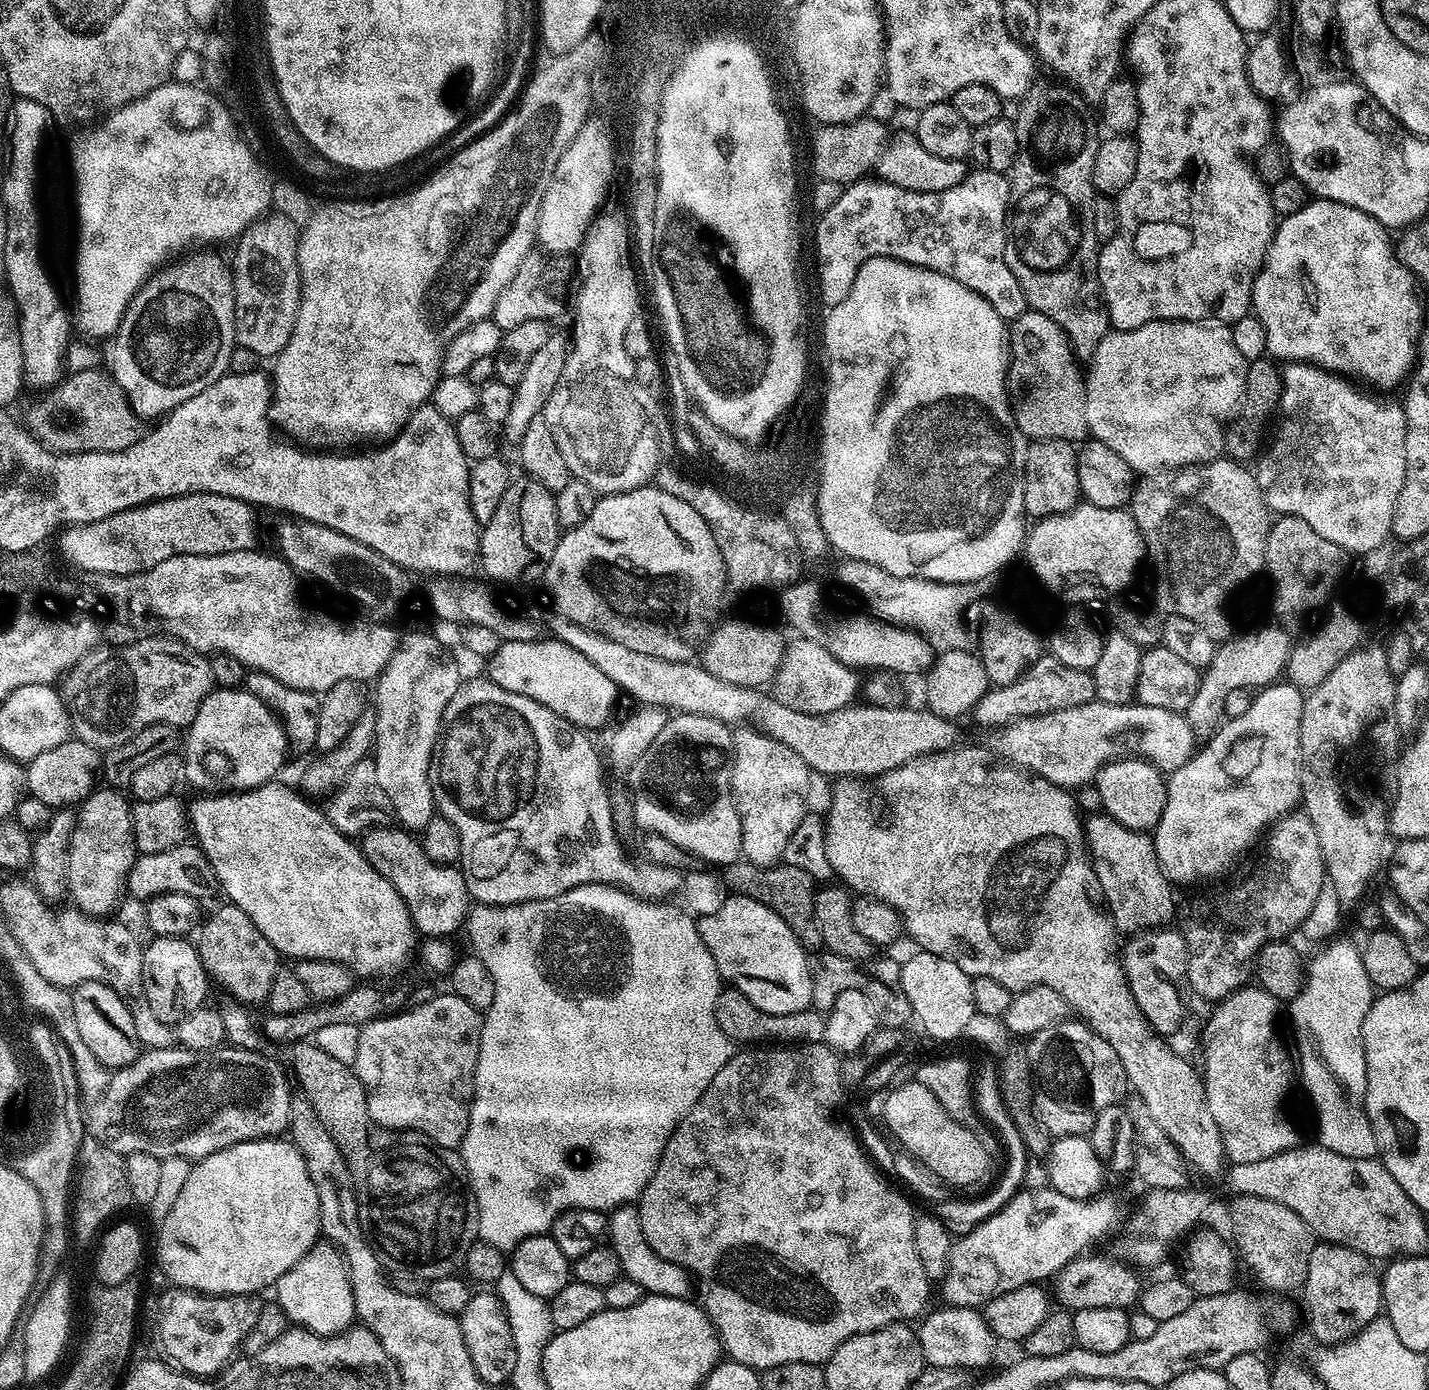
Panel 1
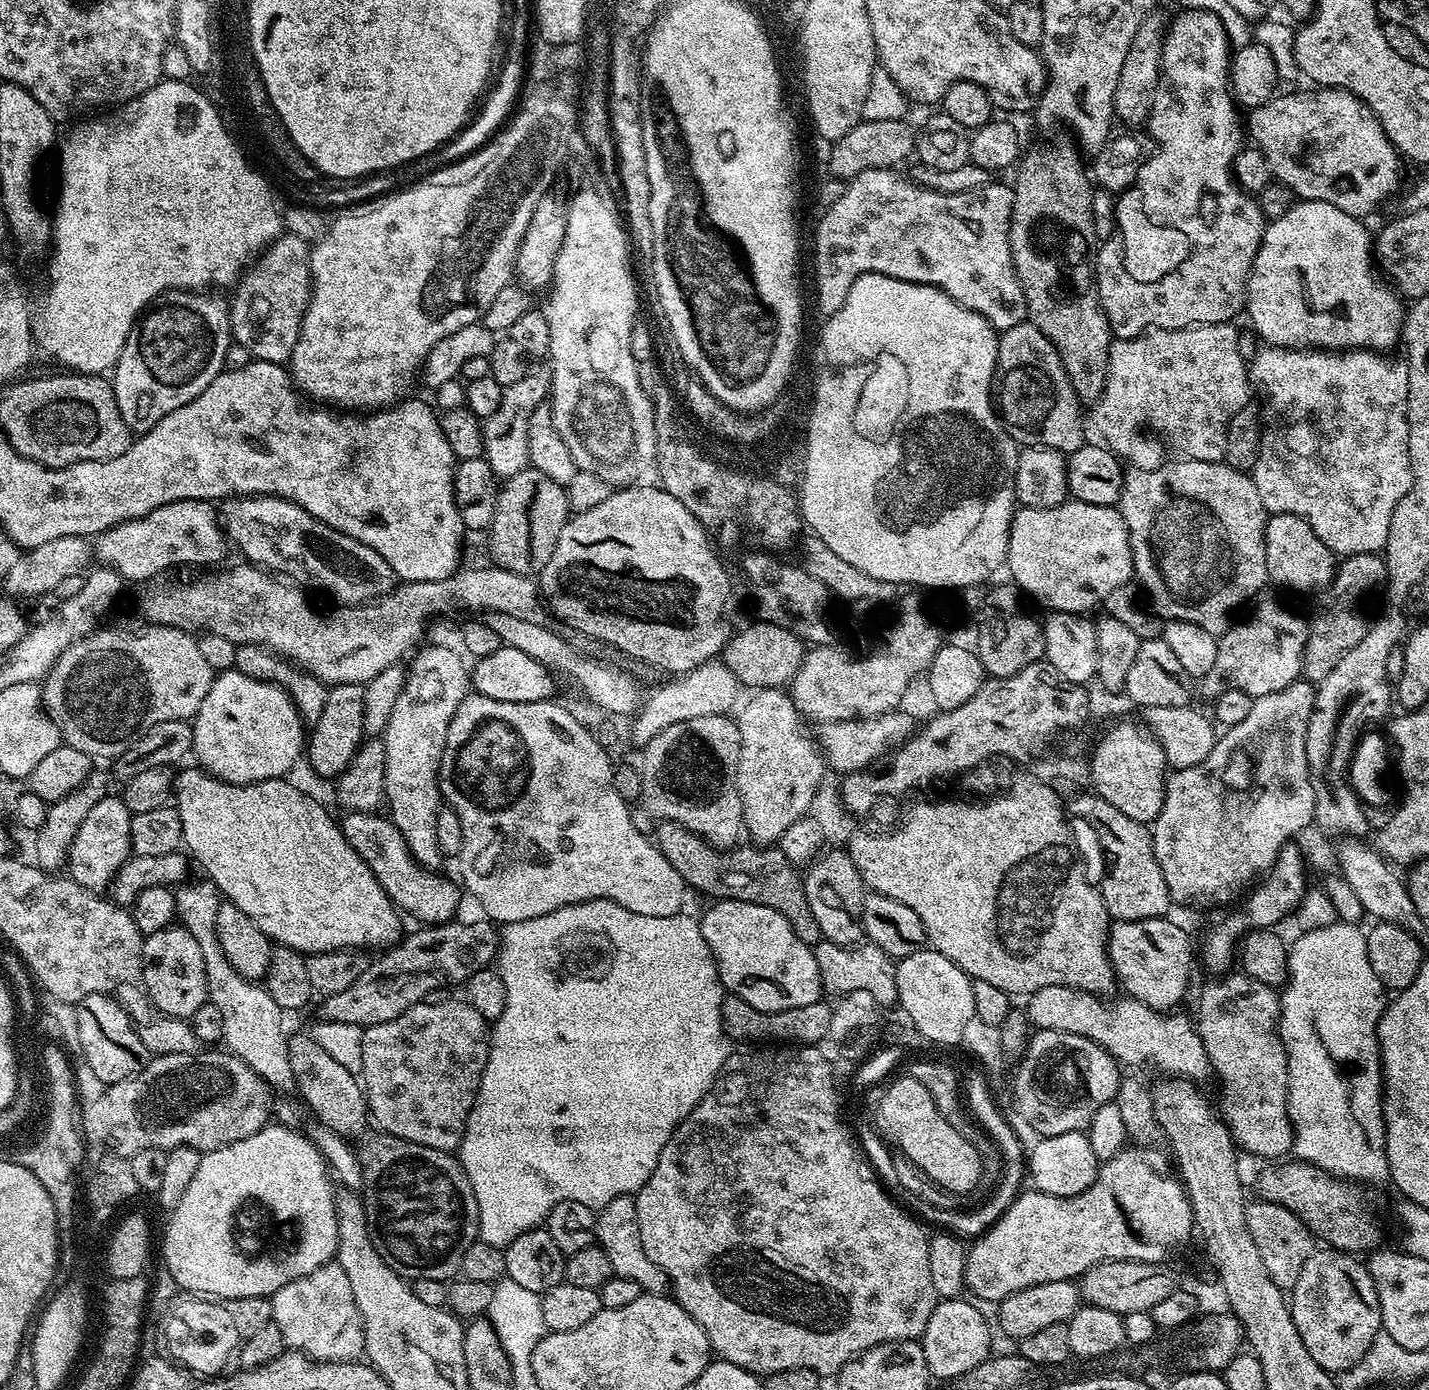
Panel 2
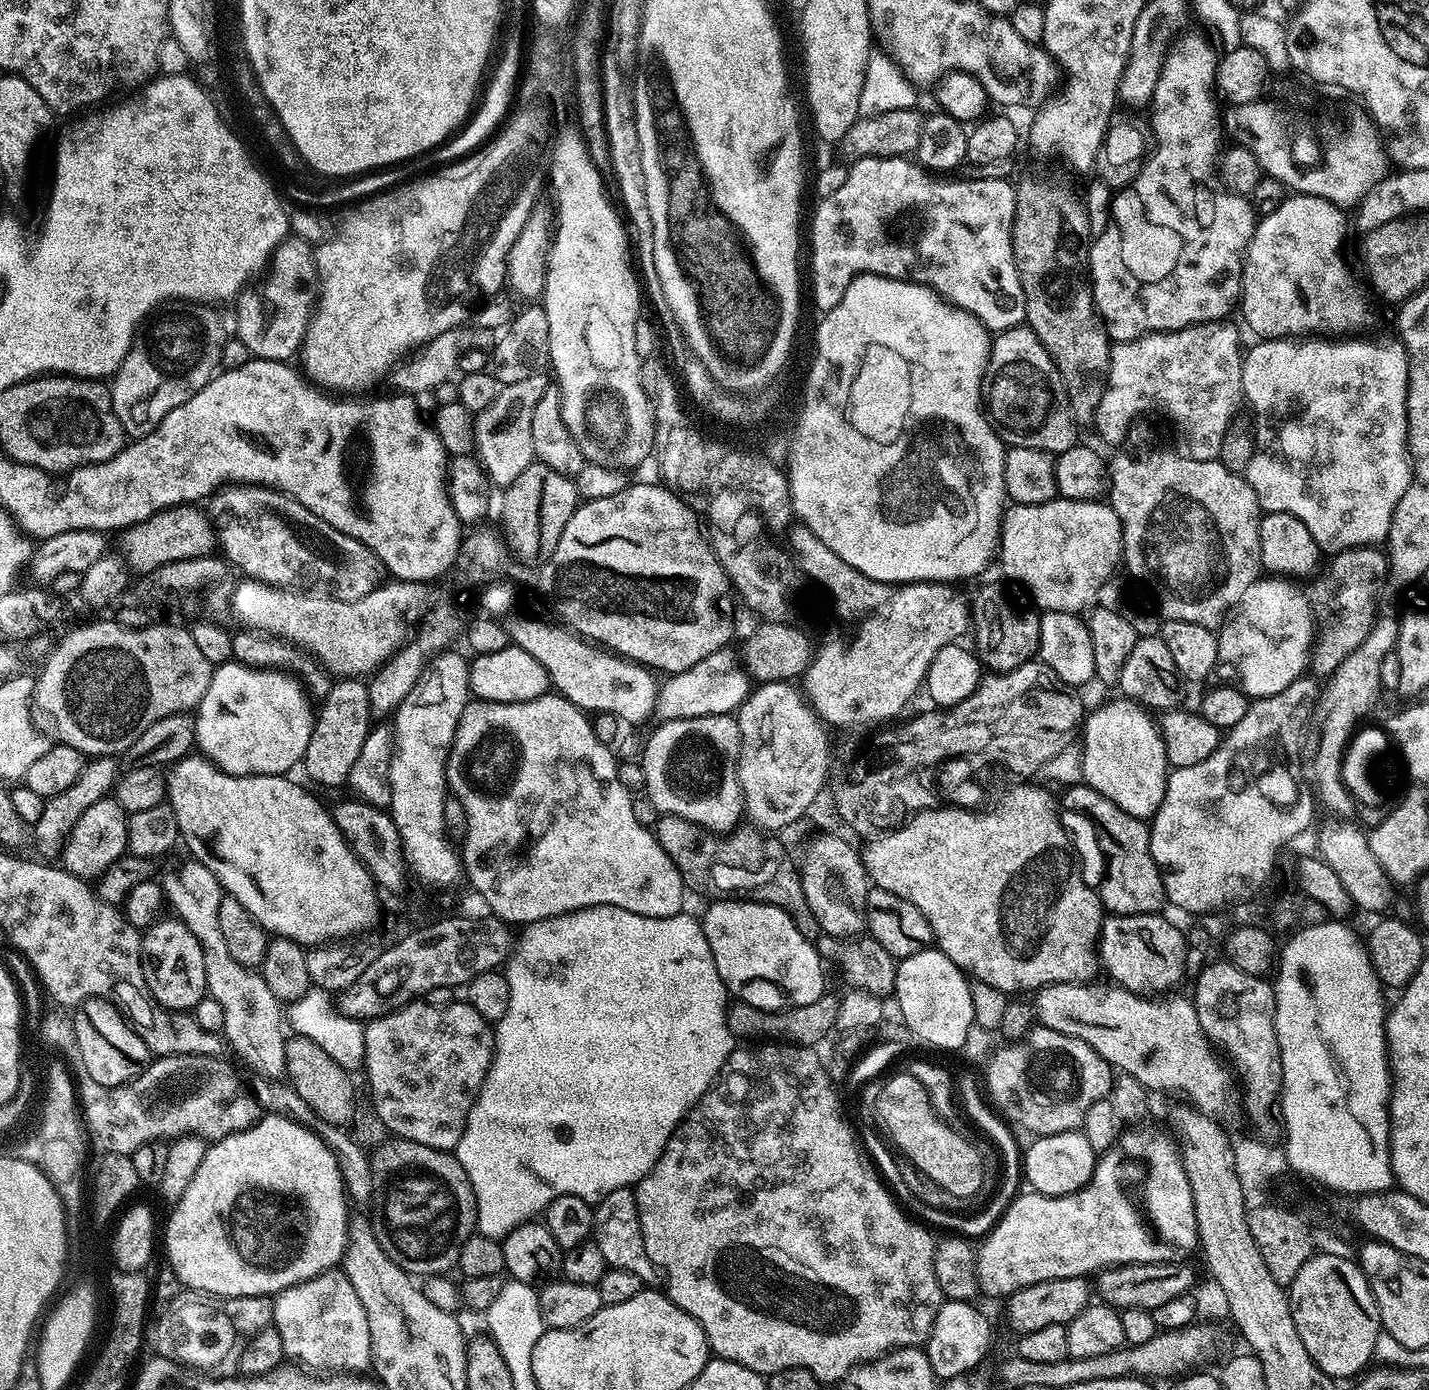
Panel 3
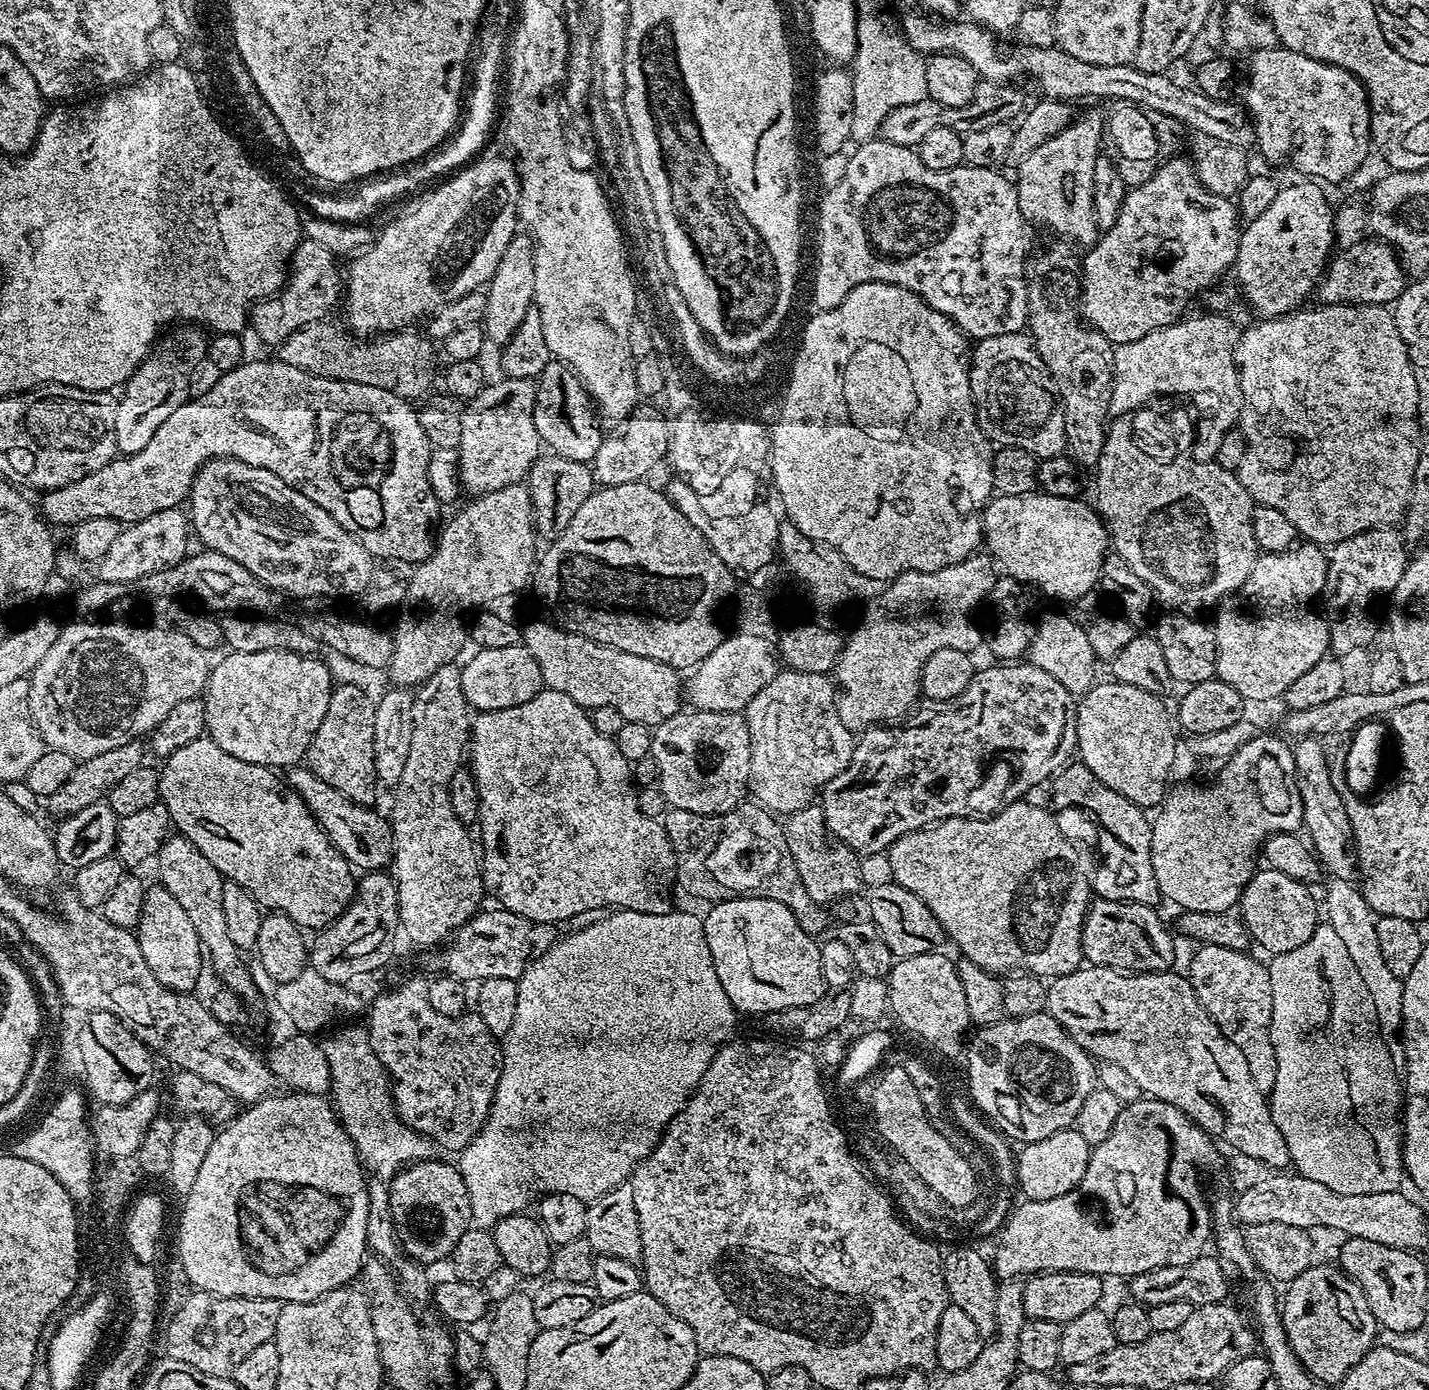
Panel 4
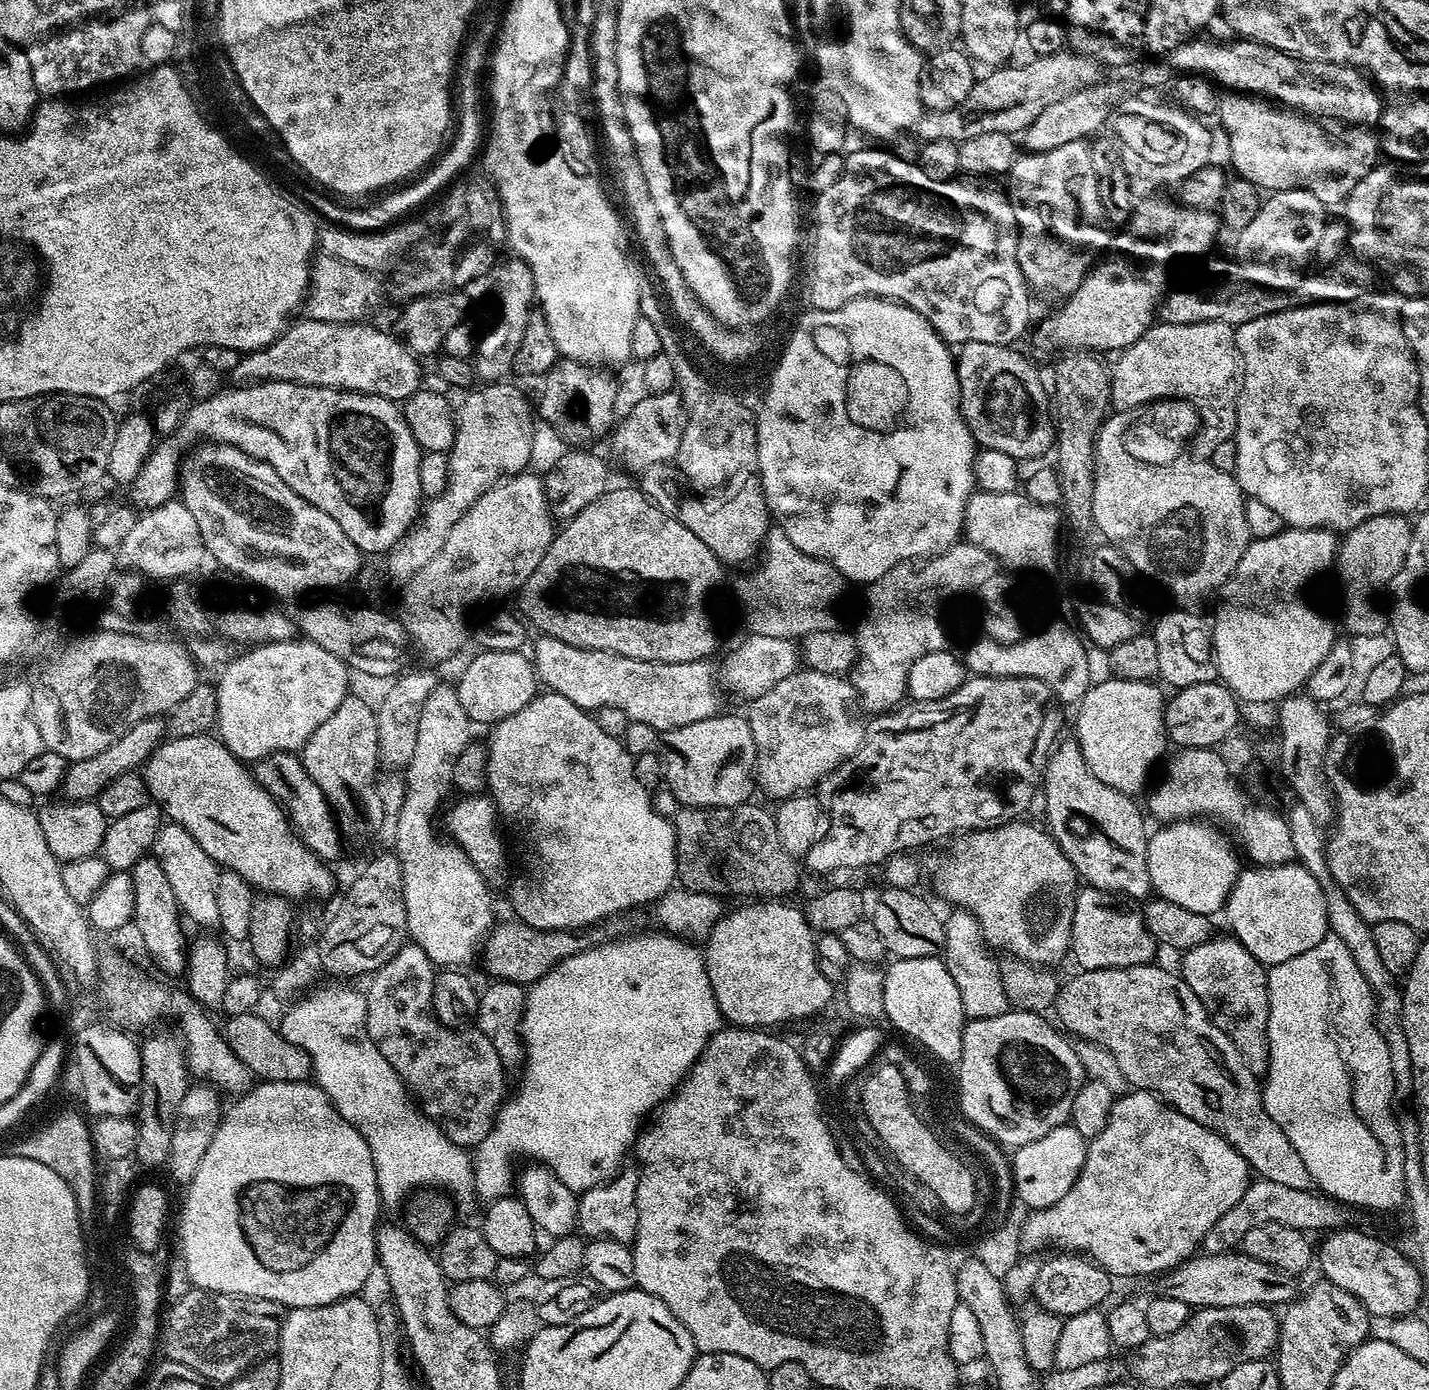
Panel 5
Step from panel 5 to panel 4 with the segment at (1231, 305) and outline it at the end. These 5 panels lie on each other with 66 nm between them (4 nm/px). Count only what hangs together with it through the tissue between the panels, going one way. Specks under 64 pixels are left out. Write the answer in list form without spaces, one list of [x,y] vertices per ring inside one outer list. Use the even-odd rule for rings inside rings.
[[[1365,238],[1331,257],[1318,282],[1316,296],[1323,304],[1390,306],[1407,285],[1408,278],[1404,269],[1399,267],[1396,252],[1378,238]]]

